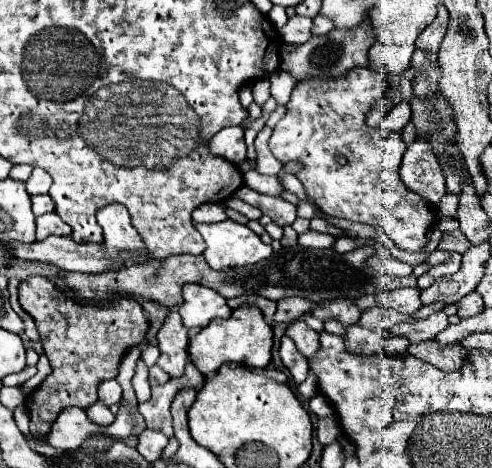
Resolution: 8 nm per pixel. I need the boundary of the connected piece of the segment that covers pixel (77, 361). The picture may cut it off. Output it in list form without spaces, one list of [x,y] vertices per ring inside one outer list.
[[[29,277],[21,283],[19,303],[35,319],[45,355],[53,367],[53,373],[25,399],[29,431],[39,441],[45,441],[61,411],[69,407],[85,411],[95,403],[99,383],[117,377],[125,351],[143,339],[149,321],[133,297],[117,297],[106,304],[83,303],[67,297],[45,277]]]

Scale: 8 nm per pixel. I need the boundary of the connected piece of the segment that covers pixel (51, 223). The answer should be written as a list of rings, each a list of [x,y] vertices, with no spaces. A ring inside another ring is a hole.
[[[55,211],[37,217],[37,239],[45,239],[49,235],[71,235],[71,227],[63,223]]]

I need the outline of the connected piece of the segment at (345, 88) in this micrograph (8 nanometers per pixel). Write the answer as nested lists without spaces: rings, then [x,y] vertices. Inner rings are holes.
[[[371,67],[351,69],[351,73],[339,79],[323,77],[323,79],[301,81],[295,85],[291,99],[285,105],[287,113],[277,123],[269,139],[269,147],[281,163],[287,161],[303,163],[303,171],[297,173],[297,179],[303,183],[309,199],[315,201],[323,209],[323,213],[363,225],[373,225],[375,229],[385,233],[399,249],[421,251],[425,245],[427,231],[435,225],[435,215],[429,203],[425,203],[417,193],[409,191],[399,179],[399,163],[405,153],[405,143],[401,139],[401,133],[393,133],[383,127],[371,129],[365,125],[367,111],[373,107],[377,99],[383,97],[385,91],[387,91],[387,77]],[[337,155],[347,157],[347,163],[339,165],[335,161]]]

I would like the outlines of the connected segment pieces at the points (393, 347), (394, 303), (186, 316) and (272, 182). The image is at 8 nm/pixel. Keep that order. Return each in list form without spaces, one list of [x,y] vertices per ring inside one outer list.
[[[391,337],[385,345],[387,355],[403,355],[407,351],[407,341],[399,341],[399,337]]]
[[[397,289],[397,291],[391,291],[391,293],[379,293],[377,303],[381,307],[395,309],[395,311],[411,315],[413,311],[417,311],[421,307],[419,289]]]
[[[187,283],[183,287],[185,303],[177,307],[185,327],[207,327],[215,317],[227,319],[231,315],[231,309],[227,307],[227,299],[219,295],[215,289],[199,285],[199,283]]]
[[[250,170],[243,174],[243,179],[249,188],[263,194],[278,196],[284,191],[277,176],[266,176]]]

